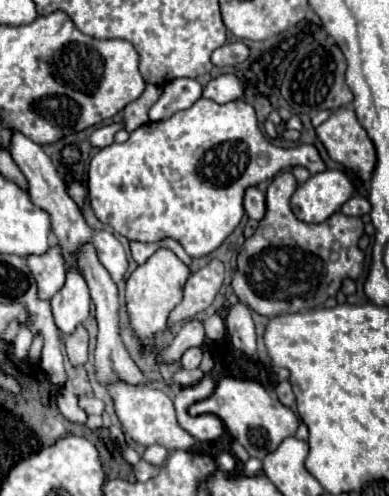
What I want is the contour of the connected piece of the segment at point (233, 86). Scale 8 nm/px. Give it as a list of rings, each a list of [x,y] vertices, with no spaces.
[[[222,74],[218,78],[212,78],[208,86],[202,92],[204,98],[210,98],[218,104],[226,104],[232,100],[238,100],[244,96],[244,86],[236,78],[236,74]]]

